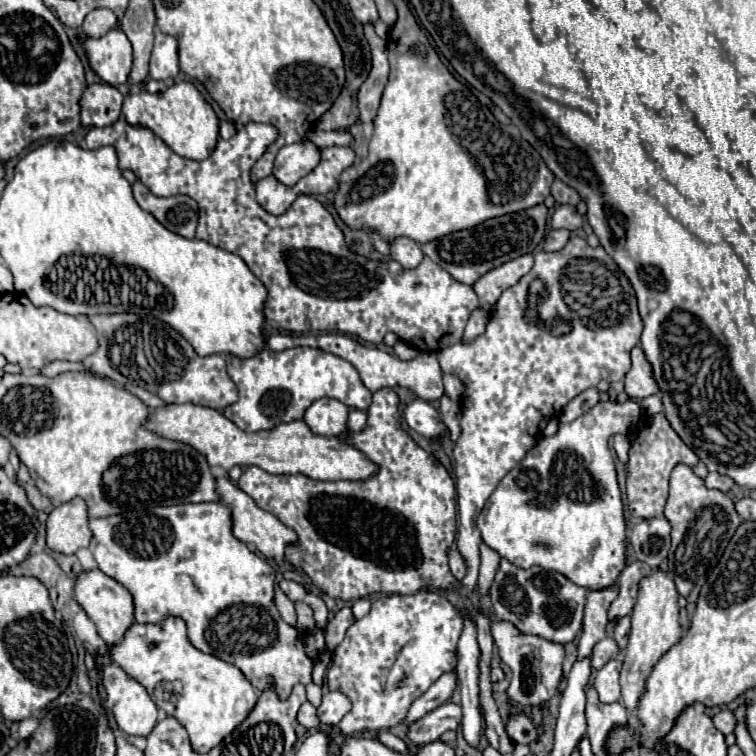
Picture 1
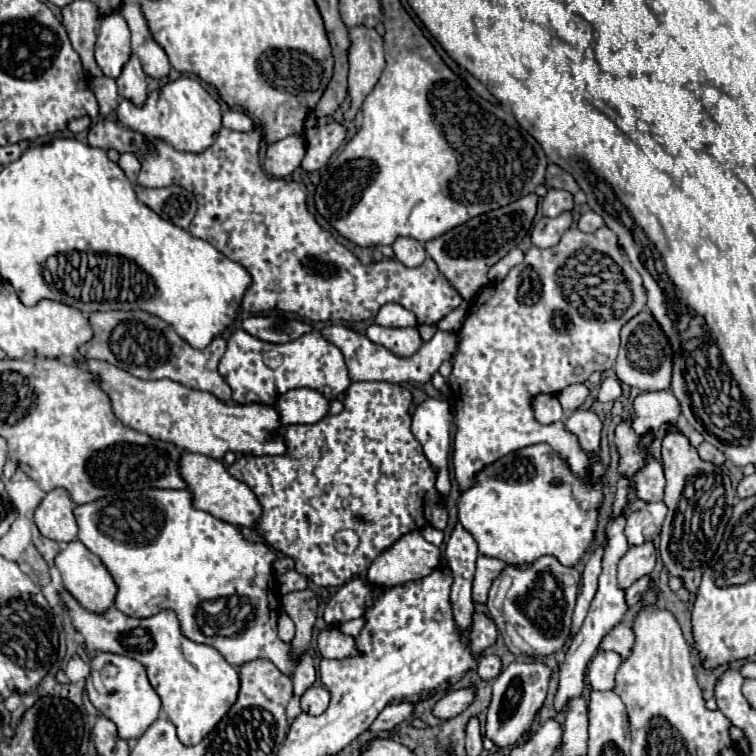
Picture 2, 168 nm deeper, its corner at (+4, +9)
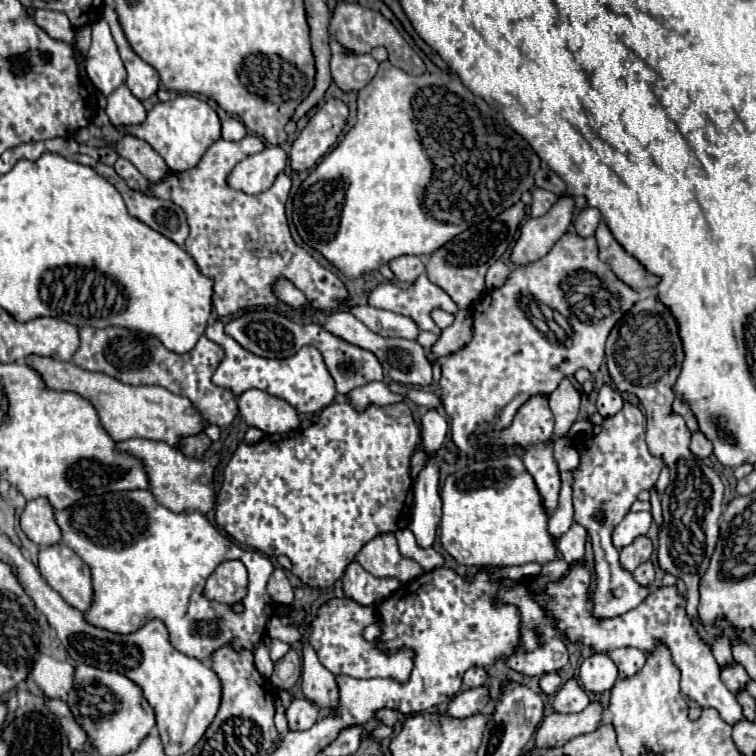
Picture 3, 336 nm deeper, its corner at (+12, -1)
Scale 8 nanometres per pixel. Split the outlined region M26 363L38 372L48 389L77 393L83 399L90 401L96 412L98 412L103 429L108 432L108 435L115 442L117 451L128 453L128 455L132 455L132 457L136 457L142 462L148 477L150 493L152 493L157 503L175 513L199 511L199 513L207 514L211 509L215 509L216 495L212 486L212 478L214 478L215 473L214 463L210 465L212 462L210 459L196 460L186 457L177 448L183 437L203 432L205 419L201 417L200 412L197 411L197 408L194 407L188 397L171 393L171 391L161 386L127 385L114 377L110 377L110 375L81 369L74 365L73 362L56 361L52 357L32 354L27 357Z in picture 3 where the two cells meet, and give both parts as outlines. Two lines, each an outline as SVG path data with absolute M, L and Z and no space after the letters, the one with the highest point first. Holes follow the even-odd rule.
M36 354L28 356L26 363L38 372L48 389L77 393L90 401L98 412L103 429L114 442L141 438L164 441L177 447L183 437L203 432L205 419L190 399L171 393L165 387L127 385L110 375L81 369L73 362L56 361Z
M133 438L118 441L115 442L115 448L142 462L148 477L150 493L160 505L175 513L199 511L199 513L207 514L211 509L215 509L216 495L212 486L215 465L214 463L210 465L212 462L210 459L196 460L186 457L177 447L172 447L164 441L150 439Z

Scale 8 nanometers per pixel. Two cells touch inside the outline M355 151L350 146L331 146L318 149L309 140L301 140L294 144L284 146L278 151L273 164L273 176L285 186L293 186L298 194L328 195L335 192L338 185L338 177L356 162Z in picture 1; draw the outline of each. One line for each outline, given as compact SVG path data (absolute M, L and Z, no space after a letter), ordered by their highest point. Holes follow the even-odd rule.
M307 139L301 140L278 151L273 164L273 176L285 186L294 187L319 163L320 149Z
M331 146L320 149L320 163L307 176L301 178L295 184L298 194L328 195L335 192L338 185L338 177L356 162L355 151L350 146Z

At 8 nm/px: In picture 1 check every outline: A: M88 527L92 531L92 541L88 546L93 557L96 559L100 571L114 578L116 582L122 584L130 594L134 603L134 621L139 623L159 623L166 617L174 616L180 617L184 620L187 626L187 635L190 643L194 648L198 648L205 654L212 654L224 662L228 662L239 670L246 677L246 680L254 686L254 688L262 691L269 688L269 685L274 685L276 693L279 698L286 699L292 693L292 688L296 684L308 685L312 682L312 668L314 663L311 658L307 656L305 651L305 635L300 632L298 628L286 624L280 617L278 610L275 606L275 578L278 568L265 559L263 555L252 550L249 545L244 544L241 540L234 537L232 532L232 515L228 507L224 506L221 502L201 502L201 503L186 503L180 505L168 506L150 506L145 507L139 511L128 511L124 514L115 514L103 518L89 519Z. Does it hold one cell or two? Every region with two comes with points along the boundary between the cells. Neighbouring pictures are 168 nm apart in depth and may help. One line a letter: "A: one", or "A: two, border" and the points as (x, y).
A: one

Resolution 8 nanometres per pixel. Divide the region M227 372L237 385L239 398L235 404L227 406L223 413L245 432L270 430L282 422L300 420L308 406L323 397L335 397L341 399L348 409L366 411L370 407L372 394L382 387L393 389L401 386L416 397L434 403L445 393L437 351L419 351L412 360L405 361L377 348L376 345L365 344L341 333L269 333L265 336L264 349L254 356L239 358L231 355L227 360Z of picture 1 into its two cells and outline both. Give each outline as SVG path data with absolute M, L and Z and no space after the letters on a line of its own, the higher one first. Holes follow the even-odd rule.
M272 332L265 336L265 347L270 350L282 351L294 347L320 348L335 356L347 360L356 368L364 386L370 392L376 392L382 387L395 388L401 386L412 392L416 397L426 402L437 403L444 395L443 373L437 358L437 351L419 351L412 360L400 360L397 356L388 354L376 345L365 344L357 338L341 333L281 333Z
M264 347L248 358L231 355L227 360L227 372L237 385L239 398L223 413L245 432L270 430L282 422L300 420L308 406L319 398L335 397L348 409L362 411L370 407L372 400L373 392L364 386L350 362L320 348L294 347L275 351Z

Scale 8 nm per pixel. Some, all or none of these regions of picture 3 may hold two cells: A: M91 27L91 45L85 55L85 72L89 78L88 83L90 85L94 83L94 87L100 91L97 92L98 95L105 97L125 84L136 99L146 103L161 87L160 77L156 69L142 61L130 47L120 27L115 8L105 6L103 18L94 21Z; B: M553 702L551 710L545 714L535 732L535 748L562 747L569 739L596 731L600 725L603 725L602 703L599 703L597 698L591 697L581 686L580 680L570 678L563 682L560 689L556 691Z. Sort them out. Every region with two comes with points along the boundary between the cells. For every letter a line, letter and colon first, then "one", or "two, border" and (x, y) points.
A: two, border (102, 18), (108, 24), (119, 57), (123, 63), (126, 72), (125, 83)
B: two, border (592, 698), (578, 712), (565, 713), (550, 710)

